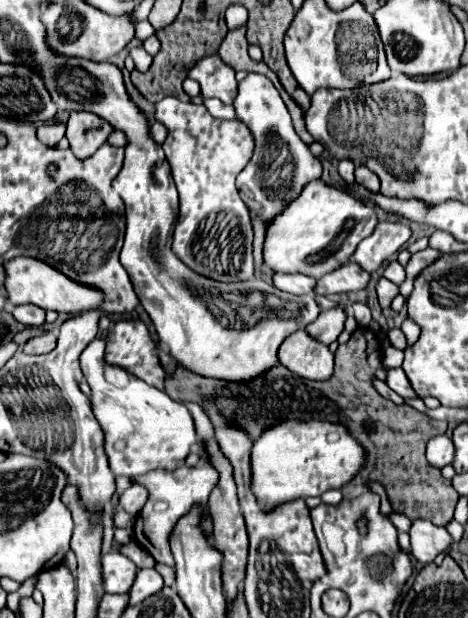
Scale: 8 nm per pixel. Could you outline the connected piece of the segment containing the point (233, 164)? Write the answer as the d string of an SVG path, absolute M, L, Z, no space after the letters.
M166 97L156 103L156 121L168 127L164 153L180 193L180 213L174 227L172 251L196 273L232 283L254 277L252 221L240 199L236 175L252 157L254 139L242 121L212 117L202 105Z

